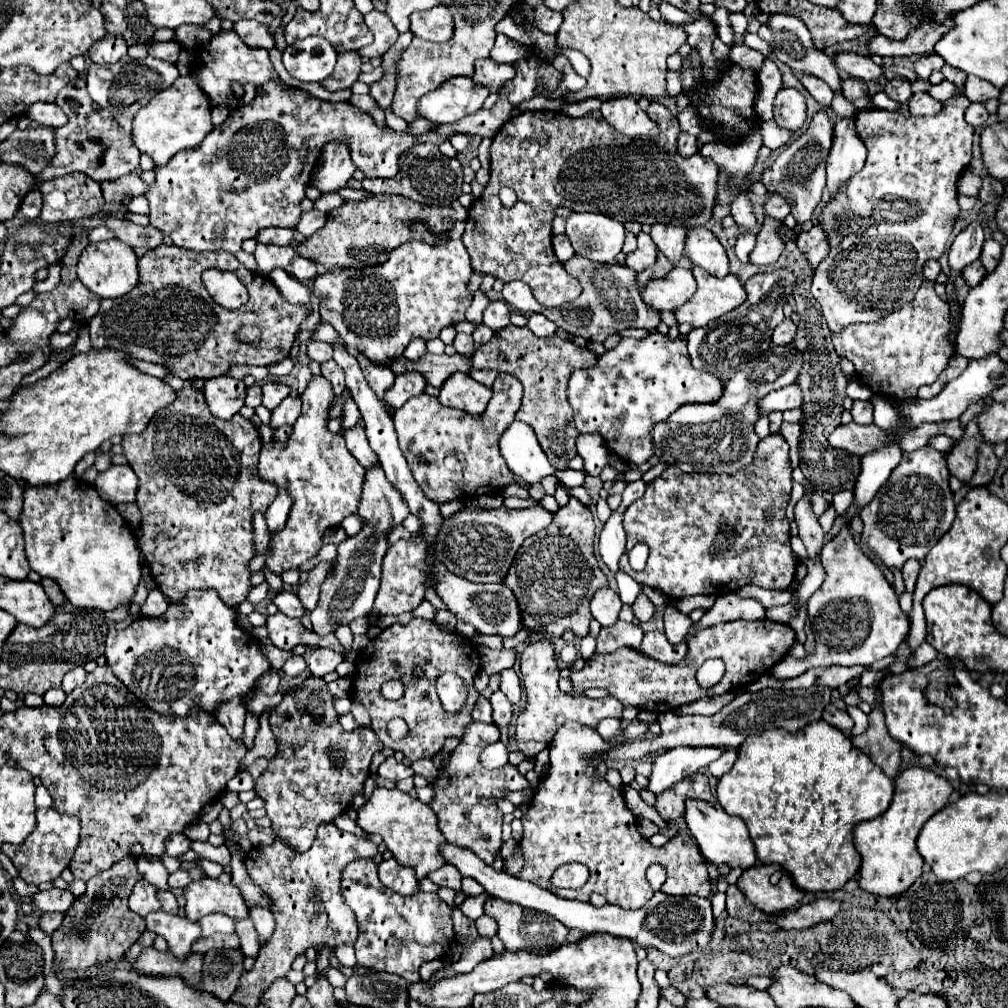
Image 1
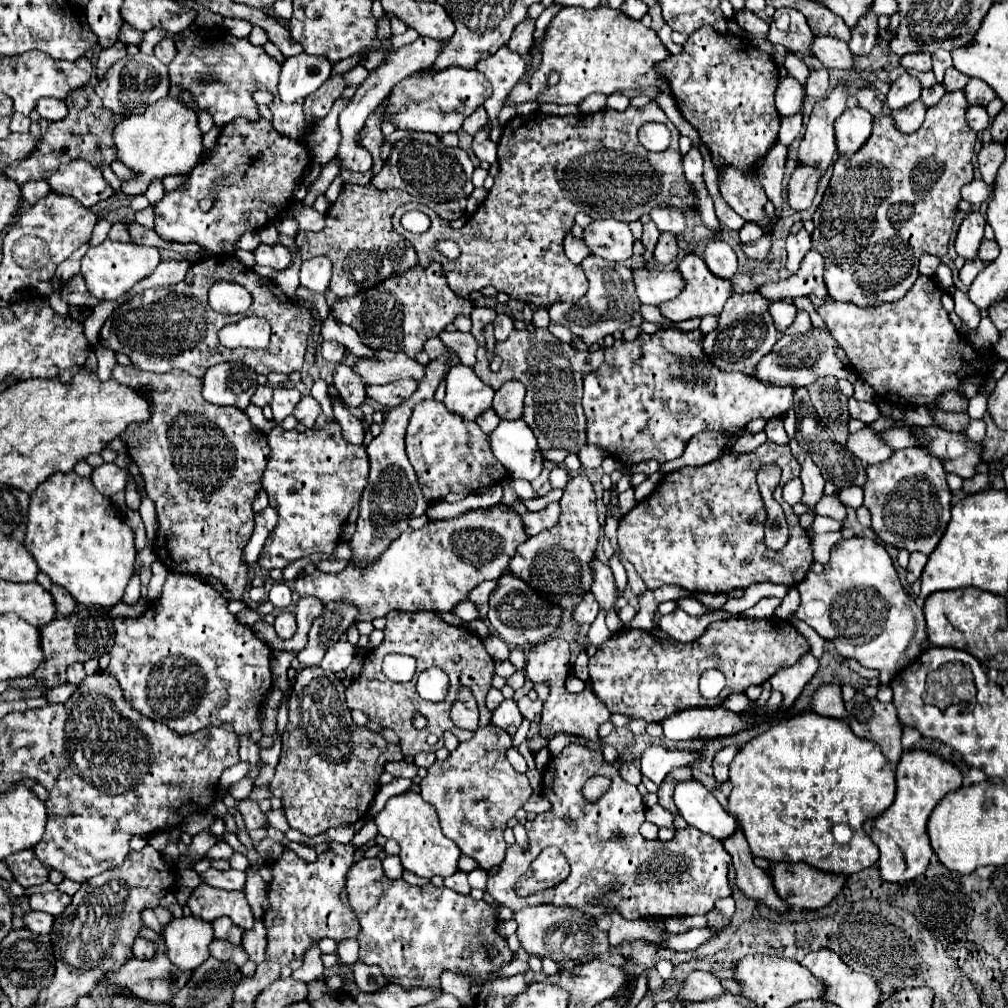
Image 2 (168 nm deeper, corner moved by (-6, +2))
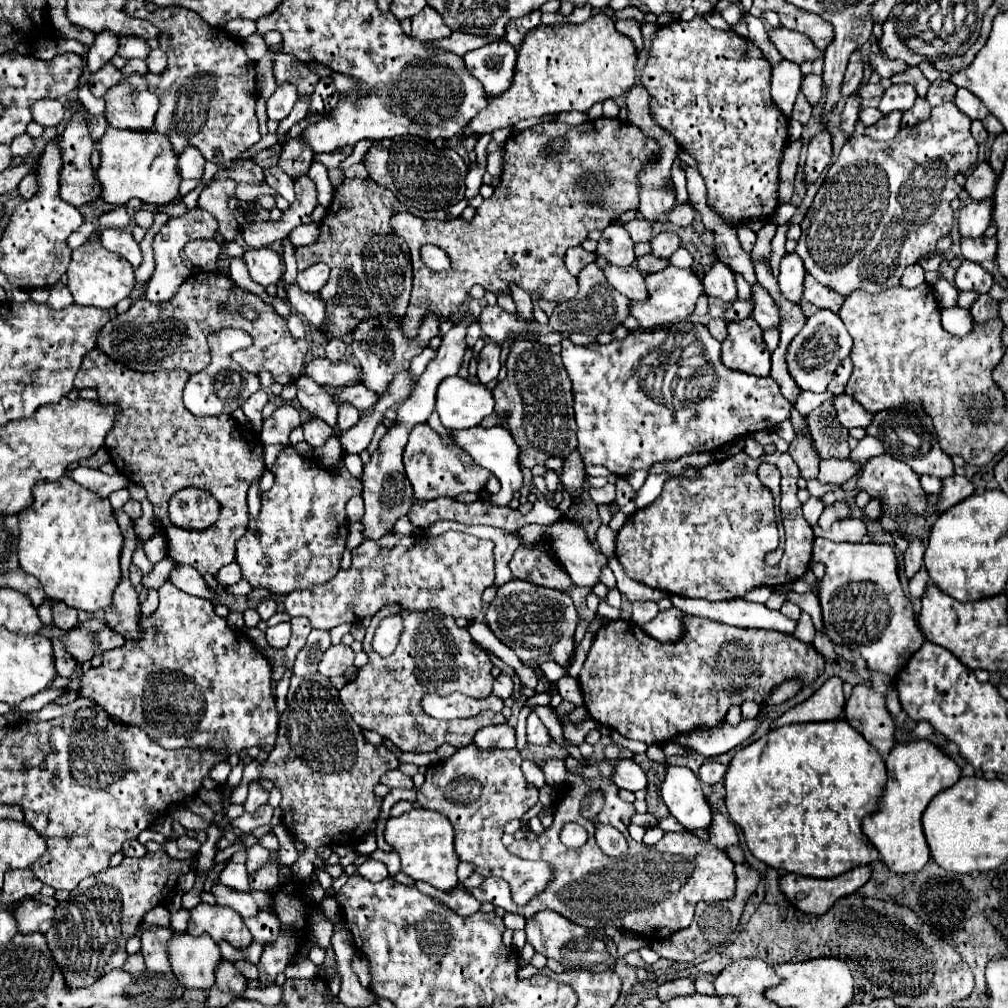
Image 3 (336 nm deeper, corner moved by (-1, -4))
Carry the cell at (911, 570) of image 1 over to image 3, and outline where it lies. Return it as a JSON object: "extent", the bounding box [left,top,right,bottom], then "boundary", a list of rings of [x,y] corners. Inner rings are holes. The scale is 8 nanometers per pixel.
{"extent":[903,543,925,579],"boundary":[[[909,543],[903,559],[905,567],[905,577],[911,579],[923,565],[923,553],[925,553],[925,543]]]}

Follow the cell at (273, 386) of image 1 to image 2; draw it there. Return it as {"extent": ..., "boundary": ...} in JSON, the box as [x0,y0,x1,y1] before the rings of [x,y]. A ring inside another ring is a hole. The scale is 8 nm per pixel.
{"extent":[270,387,302,425],"boundary":[[[276,387],[274,389],[274,399],[270,403],[272,413],[274,413],[274,421],[278,425],[282,425],[282,421],[294,413],[298,401],[302,399],[302,395],[298,393],[298,389],[294,387]]]}

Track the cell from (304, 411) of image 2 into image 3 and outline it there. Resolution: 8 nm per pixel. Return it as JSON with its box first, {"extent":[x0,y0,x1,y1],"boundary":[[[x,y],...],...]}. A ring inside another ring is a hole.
{"extent":[301,417,333,447],"boundary":[[[317,417],[307,419],[305,423],[301,423],[301,427],[303,427],[303,433],[305,433],[305,441],[311,443],[313,447],[323,445],[325,439],[333,435],[333,431],[329,431],[329,425],[321,423],[321,419],[317,419]]]}

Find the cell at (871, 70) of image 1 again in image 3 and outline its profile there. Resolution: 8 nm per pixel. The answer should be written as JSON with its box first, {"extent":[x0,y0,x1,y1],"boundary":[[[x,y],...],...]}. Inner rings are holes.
{"extent":[769,27,823,65],"boundary":[[[785,27],[773,29],[769,33],[769,37],[775,43],[775,47],[779,49],[779,53],[793,63],[801,65],[803,61],[815,61],[817,57],[823,55],[809,37],[805,37],[797,31],[789,31]]]}

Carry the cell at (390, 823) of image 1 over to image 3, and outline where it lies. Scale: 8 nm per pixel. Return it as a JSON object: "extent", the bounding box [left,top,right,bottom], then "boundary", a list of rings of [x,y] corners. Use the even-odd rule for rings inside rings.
{"extent":[385,809,459,889],"boundary":[[[411,809],[401,817],[391,817],[385,827],[385,841],[399,853],[405,875],[431,883],[437,889],[451,889],[459,883],[455,875],[459,859],[453,851],[453,827],[445,815],[429,809]]]}

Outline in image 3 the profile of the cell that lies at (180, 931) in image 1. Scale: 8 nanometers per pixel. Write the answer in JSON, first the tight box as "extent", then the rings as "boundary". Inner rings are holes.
{"extent":[167,931,221,989],"boundary":[[[173,931],[173,937],[167,943],[167,953],[171,971],[183,987],[211,989],[221,953],[209,933],[195,937],[189,931]]]}

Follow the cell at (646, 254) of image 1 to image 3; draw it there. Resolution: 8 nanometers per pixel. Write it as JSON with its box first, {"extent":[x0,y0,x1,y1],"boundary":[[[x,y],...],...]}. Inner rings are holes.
{"extent":[625,219,651,243],"boundary":[[[633,219],[633,221],[629,221],[629,223],[625,223],[625,229],[627,229],[627,233],[631,235],[631,239],[635,241],[635,243],[639,243],[639,241],[651,241],[651,227],[649,227],[649,223],[645,223],[645,219]]]}

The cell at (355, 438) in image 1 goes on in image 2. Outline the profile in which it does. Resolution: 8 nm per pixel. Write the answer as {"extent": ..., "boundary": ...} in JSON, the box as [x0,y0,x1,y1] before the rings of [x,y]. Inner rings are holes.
{"extent":[332,401,364,445],"boundary":[[[332,401],[332,409],[334,409],[334,419],[338,421],[340,429],[342,429],[342,437],[346,441],[350,441],[352,445],[362,445],[364,441],[364,431],[362,431],[362,423],[348,411],[348,407],[342,401]]]}

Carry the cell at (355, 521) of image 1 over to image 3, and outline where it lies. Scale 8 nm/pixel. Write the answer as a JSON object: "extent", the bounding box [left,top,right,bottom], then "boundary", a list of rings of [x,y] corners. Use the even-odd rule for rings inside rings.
{"extent":[347,497,363,523],"boundary":[[[353,497],[349,503],[347,503],[347,519],[349,523],[357,523],[363,515],[363,503],[361,503],[361,497]]]}

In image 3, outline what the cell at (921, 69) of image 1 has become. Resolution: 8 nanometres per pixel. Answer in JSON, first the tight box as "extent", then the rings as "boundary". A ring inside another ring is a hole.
{"extent":[867,55,909,77],"boundary":[[[869,55],[867,61],[881,77],[893,77],[893,75],[903,73],[903,71],[909,69],[909,65],[903,63],[901,59],[887,59],[883,55]]]}

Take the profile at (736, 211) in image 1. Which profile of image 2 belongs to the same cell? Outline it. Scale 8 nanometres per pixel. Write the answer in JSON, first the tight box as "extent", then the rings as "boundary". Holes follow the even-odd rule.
{"extent":[718,169,768,221],"boundary":[[[726,169],[718,175],[720,193],[724,201],[746,221],[764,219],[764,205],[768,201],[758,179],[752,175],[740,175],[736,169]]]}

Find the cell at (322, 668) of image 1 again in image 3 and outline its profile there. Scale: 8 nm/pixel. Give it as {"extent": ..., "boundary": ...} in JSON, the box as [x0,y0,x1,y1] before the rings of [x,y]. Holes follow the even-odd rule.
{"extent":[319,645,355,677],"boundary":[[[331,645],[323,653],[323,659],[319,663],[319,673],[325,675],[325,677],[343,675],[349,667],[353,667],[353,659],[355,659],[355,653],[353,653],[351,647],[347,647],[347,645]]]}

